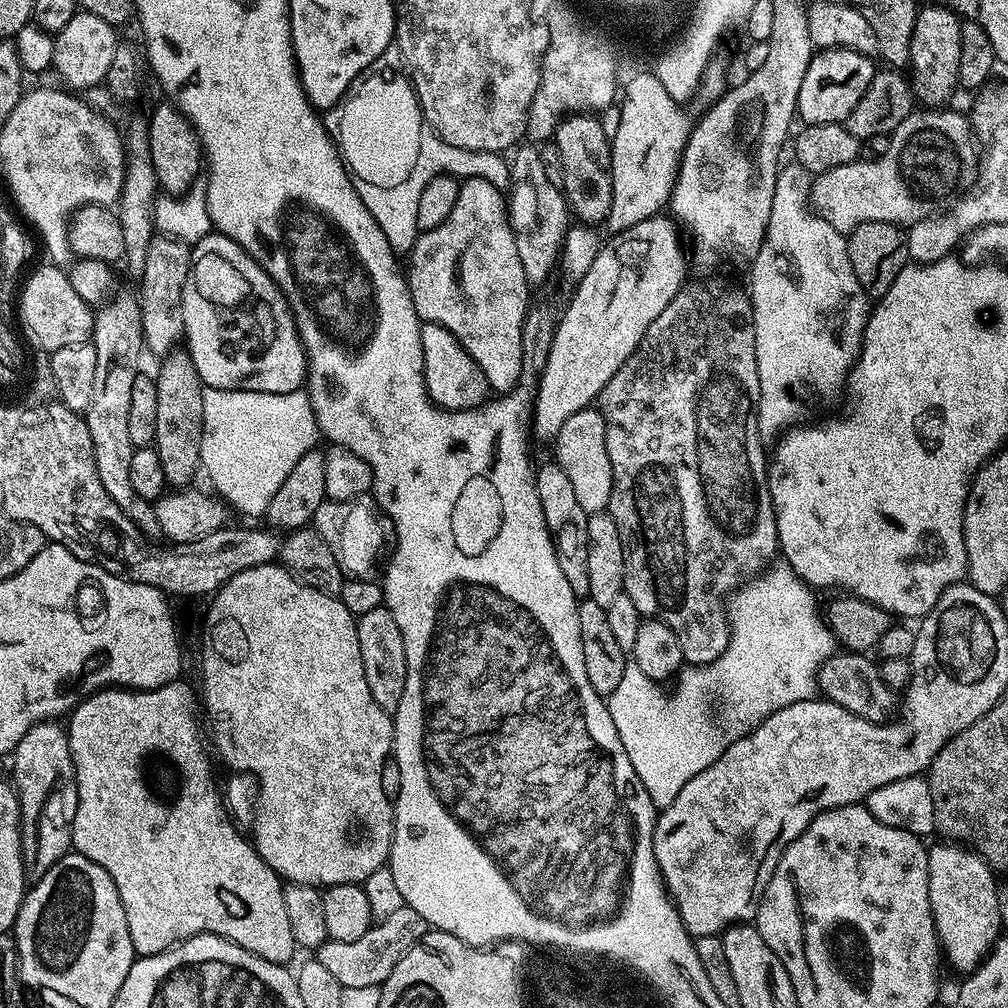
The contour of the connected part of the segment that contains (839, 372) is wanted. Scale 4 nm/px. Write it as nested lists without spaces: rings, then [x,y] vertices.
[[[785,163],[780,169],[780,174],[776,178],[776,185],[774,186],[774,206],[770,206],[770,218],[772,219],[768,224],[768,229],[764,235],[762,246],[758,250],[758,258],[754,258],[750,265],[752,271],[752,288],[750,287],[750,299],[752,301],[752,324],[756,327],[756,361],[758,362],[758,382],[760,383],[760,405],[756,407],[756,418],[760,421],[761,429],[768,430],[768,428],[778,428],[783,426],[792,426],[797,423],[796,420],[796,396],[832,396],[836,391],[839,393],[845,387],[848,379],[848,373],[851,372],[853,364],[856,362],[856,357],[860,354],[860,343],[864,337],[864,327],[868,321],[868,313],[870,311],[870,298],[862,290],[862,286],[858,282],[858,278],[854,278],[854,270],[850,266],[850,254],[848,253],[848,241],[845,233],[840,232],[834,226],[830,226],[830,222],[826,222],[819,214],[814,215],[813,209],[810,207],[810,197],[812,195],[813,177],[798,163]]]

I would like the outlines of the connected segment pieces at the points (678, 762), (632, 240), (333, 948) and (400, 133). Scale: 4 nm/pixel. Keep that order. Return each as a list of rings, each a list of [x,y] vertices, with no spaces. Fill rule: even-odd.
[[[776,567],[732,594],[726,604],[730,625],[726,650],[714,662],[685,667],[675,681],[676,693],[670,700],[661,696],[659,685],[646,678],[634,662],[628,663],[618,687],[607,697],[618,738],[622,738],[622,746],[634,770],[658,810],[668,808],[678,790],[682,790],[694,774],[702,774],[702,770],[716,761],[728,745],[757,728],[767,716],[817,695],[816,674],[822,662],[834,655],[832,632],[824,622],[821,605],[816,605],[817,593],[791,568]]]
[[[657,214],[636,226],[609,235],[600,245],[600,253],[598,258],[594,258],[594,266],[586,270],[586,278],[575,285],[573,292],[576,293],[573,294],[572,301],[560,313],[554,342],[548,351],[546,366],[540,372],[536,395],[532,401],[530,432],[535,439],[537,436],[540,440],[555,441],[566,418],[570,418],[570,414],[578,414],[578,410],[589,407],[599,397],[606,382],[610,382],[610,378],[618,374],[622,362],[626,362],[626,358],[634,354],[650,322],[654,322],[654,318],[658,318],[658,314],[662,314],[662,310],[666,310],[668,303],[685,287],[684,252],[676,241],[673,221],[665,216]]]
[[[405,906],[402,910],[394,910],[394,914],[383,917],[379,922],[373,923],[366,934],[362,934],[362,938],[358,938],[354,942],[338,942],[337,940],[328,939],[321,948],[315,949],[315,959],[322,962],[322,966],[326,966],[326,970],[330,970],[330,974],[334,974],[334,978],[338,978],[338,982],[344,988],[374,988],[383,984],[384,980],[390,974],[390,970],[394,970],[394,966],[402,957],[409,952],[415,944],[424,937],[430,930],[430,925],[422,918],[422,914],[418,914],[418,910]]]
[[[373,74],[361,75],[358,83],[351,89],[350,95],[343,101],[340,112],[340,140],[338,136],[338,147],[340,155],[345,161],[351,162],[351,173],[362,185],[364,206],[370,211],[371,216],[379,224],[380,230],[387,238],[387,242],[395,251],[409,251],[416,243],[418,230],[414,224],[414,212],[416,212],[417,193],[411,188],[402,192],[406,202],[379,202],[372,203],[373,195],[379,192],[379,200],[386,200],[388,192],[394,192],[393,188],[382,189],[386,184],[395,184],[403,179],[404,174],[411,168],[411,162],[418,160],[418,142],[422,138],[422,130],[426,127],[424,114],[420,110],[420,103],[416,97],[416,90],[412,86],[407,75],[400,76],[372,76]]]

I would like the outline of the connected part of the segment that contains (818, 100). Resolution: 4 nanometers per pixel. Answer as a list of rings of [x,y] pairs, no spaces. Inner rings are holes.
[[[826,48],[817,51],[812,57],[810,66],[806,66],[806,78],[802,78],[802,90],[798,90],[798,102],[796,103],[796,115],[804,124],[843,124],[844,120],[850,114],[850,110],[854,110],[854,106],[858,106],[858,98],[862,98],[862,94],[866,94],[866,86],[870,86],[870,82],[877,72],[877,65],[872,65],[874,62],[872,56],[863,56],[861,52],[855,52],[849,48]]]

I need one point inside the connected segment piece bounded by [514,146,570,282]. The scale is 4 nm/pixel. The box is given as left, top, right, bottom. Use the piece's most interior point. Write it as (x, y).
(540, 251)

